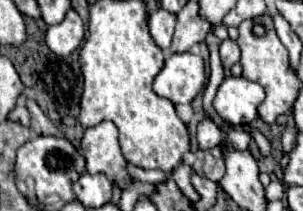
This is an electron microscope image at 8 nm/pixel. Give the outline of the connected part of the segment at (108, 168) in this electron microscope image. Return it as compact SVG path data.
M100 122L86 128L82 138L82 154L86 158L86 172L104 172L112 182L124 188L130 180L126 160L118 144L118 130L114 122Z

